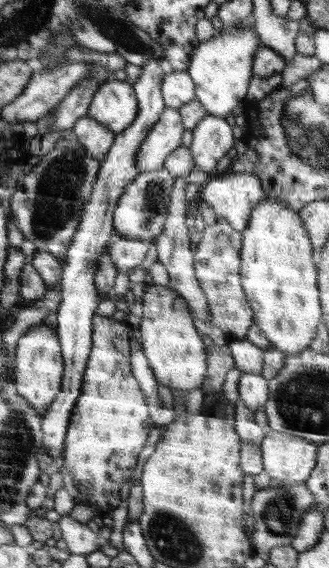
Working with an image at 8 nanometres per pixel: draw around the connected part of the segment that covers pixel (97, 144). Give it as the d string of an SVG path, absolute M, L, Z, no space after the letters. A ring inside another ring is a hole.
M86 115L86 117L80 117L76 124L73 126L72 131L78 137L78 141L82 147L86 149L86 153L90 157L94 157L96 161L104 161L105 157L109 153L109 149L113 145L113 141L116 139L115 134L111 133L104 126L99 125L98 121L95 121L94 117Z

